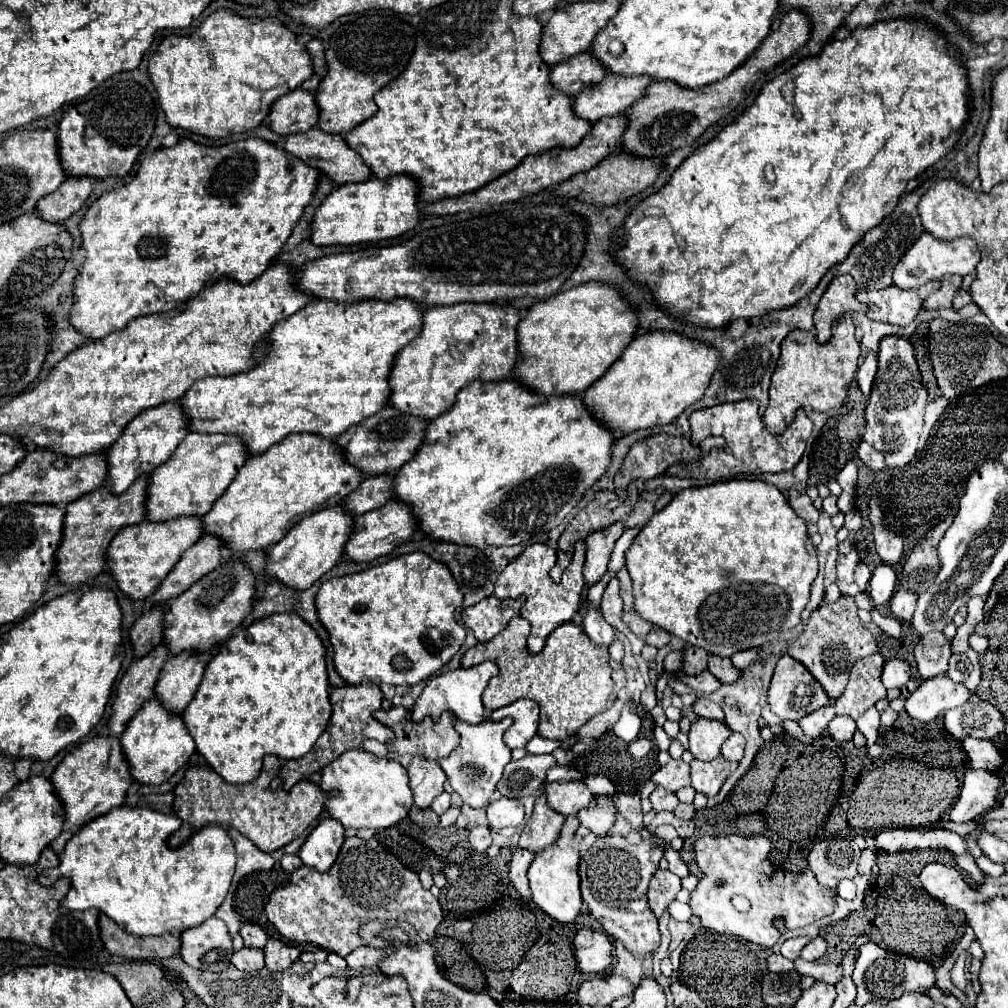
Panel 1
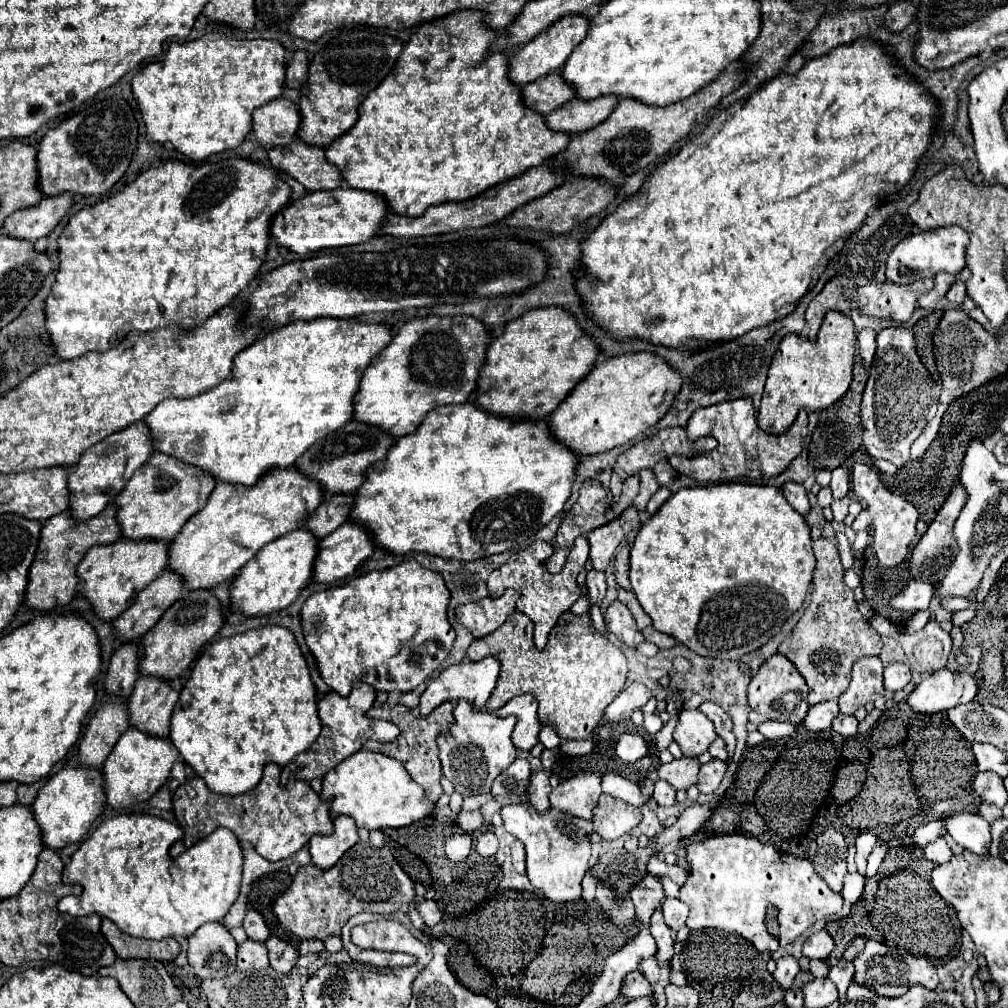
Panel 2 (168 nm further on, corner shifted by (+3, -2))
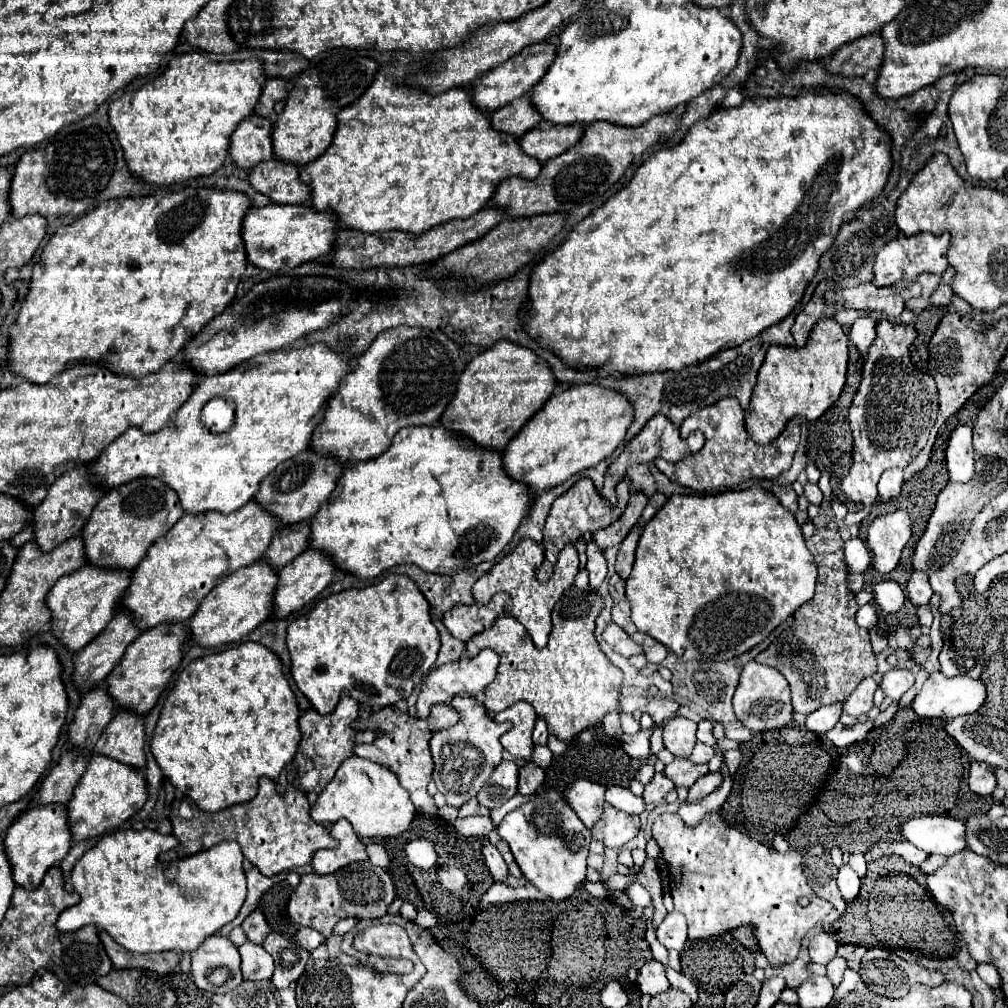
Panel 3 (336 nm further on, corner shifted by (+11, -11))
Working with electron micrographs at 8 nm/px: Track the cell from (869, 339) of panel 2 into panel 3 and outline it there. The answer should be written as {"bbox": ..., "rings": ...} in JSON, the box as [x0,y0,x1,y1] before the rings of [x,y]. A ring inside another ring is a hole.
{"bbox":[850,315,876,355],"rings":[[[866,315],[866,317],[858,317],[852,327],[850,327],[850,341],[858,347],[858,351],[862,355],[866,355],[868,347],[872,345],[876,337],[876,319]]]}

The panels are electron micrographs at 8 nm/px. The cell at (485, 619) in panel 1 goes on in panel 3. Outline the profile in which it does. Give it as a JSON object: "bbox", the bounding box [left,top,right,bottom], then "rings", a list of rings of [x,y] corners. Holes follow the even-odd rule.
{"bbox":[442,601,504,641],"rings":[[[490,601],[486,605],[472,603],[472,605],[456,605],[448,609],[442,617],[446,629],[460,641],[468,641],[476,633],[488,629],[494,619],[504,613],[504,607]]]}

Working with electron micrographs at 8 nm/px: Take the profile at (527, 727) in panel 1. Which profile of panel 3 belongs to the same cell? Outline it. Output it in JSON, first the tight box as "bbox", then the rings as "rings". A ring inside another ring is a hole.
{"bbox":[494,703,538,761],"rings":[[[514,703],[512,707],[500,711],[494,715],[494,721],[510,721],[512,729],[500,737],[500,743],[506,751],[510,751],[514,757],[528,761],[534,743],[532,743],[532,731],[538,715],[528,703]]]}

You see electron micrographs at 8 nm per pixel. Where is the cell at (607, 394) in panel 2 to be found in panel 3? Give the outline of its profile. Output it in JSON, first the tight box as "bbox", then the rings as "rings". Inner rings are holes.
{"bbox":[502,385,632,493],"rings":[[[574,385],[566,391],[554,393],[544,403],[540,413],[536,413],[536,417],[532,417],[532,421],[528,421],[528,425],[524,425],[524,429],[520,429],[520,433],[506,445],[502,453],[502,469],[512,481],[520,481],[532,493],[540,493],[548,487],[562,485],[572,475],[586,471],[610,457],[616,451],[618,443],[624,439],[630,423],[632,405],[624,395],[610,389],[600,389],[598,385]]]}

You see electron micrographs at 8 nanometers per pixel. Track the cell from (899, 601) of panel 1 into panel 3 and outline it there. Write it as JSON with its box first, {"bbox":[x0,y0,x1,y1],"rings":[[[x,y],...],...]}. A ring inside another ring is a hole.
{"bbox":[908,571,932,605],"rings":[[[914,571],[910,581],[908,581],[908,593],[910,593],[910,601],[914,605],[928,605],[930,597],[932,597],[932,587],[928,581],[928,575],[924,571]]]}

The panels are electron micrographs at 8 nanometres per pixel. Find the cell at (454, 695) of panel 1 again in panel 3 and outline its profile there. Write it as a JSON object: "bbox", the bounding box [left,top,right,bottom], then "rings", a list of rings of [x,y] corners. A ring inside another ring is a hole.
{"bbox":[418,649,498,719],"rings":[[[482,649],[476,657],[472,659],[460,659],[460,661],[452,661],[452,663],[444,663],[436,669],[432,669],[428,673],[428,677],[422,683],[422,691],[418,695],[418,717],[424,719],[430,713],[430,707],[436,703],[450,703],[456,695],[472,695],[472,697],[482,697],[486,685],[496,677],[496,669],[498,669],[498,653],[494,653],[492,649]]]}

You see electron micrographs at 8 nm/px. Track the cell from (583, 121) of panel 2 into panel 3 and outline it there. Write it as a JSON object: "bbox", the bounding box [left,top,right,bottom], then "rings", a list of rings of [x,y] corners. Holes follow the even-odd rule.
{"bbox":[520,121,582,163],"rings":[[[540,121],[534,129],[530,129],[520,139],[522,153],[546,163],[552,157],[568,151],[576,141],[580,141],[582,129],[580,125],[572,125],[572,129],[564,129],[564,125],[548,125],[548,121]]]}

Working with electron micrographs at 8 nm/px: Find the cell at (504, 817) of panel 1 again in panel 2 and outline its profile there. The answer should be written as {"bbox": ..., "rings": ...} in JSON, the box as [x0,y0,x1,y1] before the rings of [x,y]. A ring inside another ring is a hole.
{"bbox":[500,804,592,904],"rings":[[[528,804],[502,806],[500,816],[504,828],[524,842],[526,874],[530,878],[530,884],[542,890],[544,898],[556,904],[580,900],[582,896],[580,882],[588,870],[588,858],[590,858],[588,834],[592,832],[592,822],[556,812],[552,808],[544,816],[538,816],[534,808],[530,808]]]}

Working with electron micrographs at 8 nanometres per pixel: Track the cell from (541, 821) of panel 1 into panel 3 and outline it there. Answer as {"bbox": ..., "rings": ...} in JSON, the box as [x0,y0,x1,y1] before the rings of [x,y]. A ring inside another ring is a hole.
{"bbox":[518,761,544,795],"rings":[[[526,761],[518,769],[518,793],[520,795],[532,795],[544,781],[544,771],[534,763]]]}

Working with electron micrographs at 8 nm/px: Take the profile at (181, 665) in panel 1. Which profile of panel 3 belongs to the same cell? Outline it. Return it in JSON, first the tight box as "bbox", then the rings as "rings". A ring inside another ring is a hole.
{"bbox":[94,709,146,769],"rings":[[[120,709],[102,731],[94,753],[142,769],[146,765],[144,737],[144,717]]]}

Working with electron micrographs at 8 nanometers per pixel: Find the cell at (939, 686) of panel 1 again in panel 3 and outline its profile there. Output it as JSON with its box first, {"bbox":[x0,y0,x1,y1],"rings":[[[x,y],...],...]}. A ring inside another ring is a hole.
{"bbox":[912,671,986,719],"rings":[[[934,671],[916,695],[912,709],[920,717],[954,719],[976,713],[984,701],[986,685],[980,679],[946,677],[940,671]]]}

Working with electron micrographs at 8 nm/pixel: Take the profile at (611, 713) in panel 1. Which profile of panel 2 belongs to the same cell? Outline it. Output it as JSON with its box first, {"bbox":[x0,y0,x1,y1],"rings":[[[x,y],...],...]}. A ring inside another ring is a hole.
{"bbox":[604,684,652,722],"rings":[[[632,684],[626,690],[622,690],[604,710],[604,720],[608,722],[624,722],[630,720],[634,708],[644,706],[652,692],[644,684]]]}

